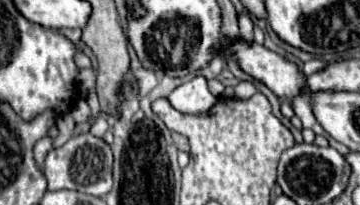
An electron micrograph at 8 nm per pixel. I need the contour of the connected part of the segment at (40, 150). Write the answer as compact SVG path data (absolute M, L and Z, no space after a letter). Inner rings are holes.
M45 135L43 139L39 139L37 143L35 143L35 161L37 161L37 165L39 165L39 169L43 169L43 159L45 159L45 155L47 155L47 151L49 151L49 147L53 145L53 137L49 137L49 135Z

